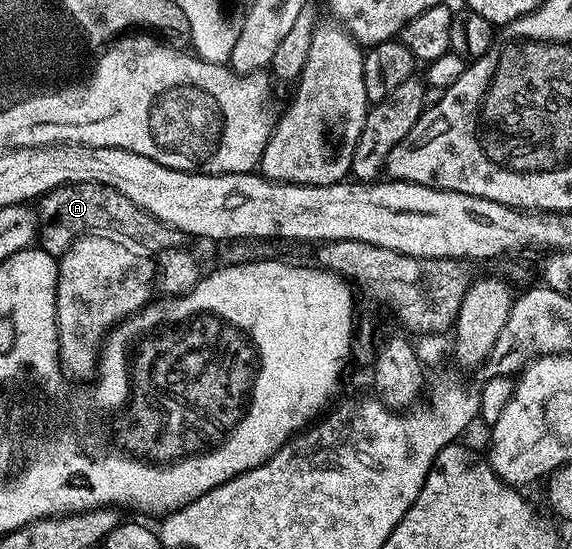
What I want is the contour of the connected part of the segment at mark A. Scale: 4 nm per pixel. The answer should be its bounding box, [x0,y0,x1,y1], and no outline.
[38,184,186,258]

